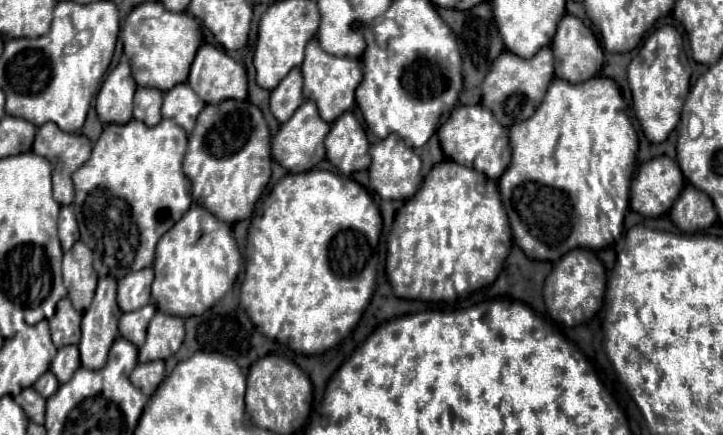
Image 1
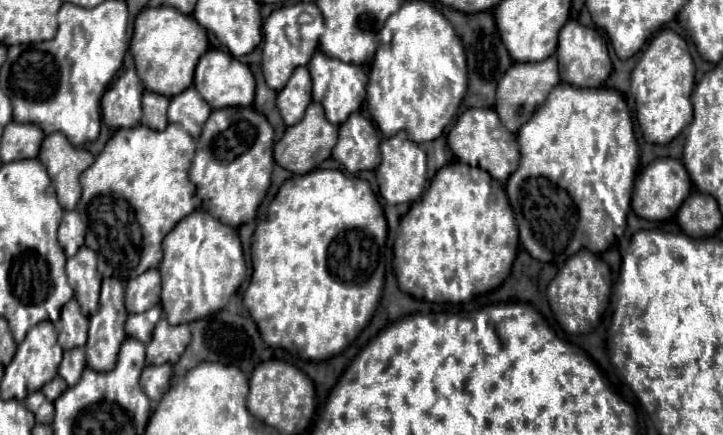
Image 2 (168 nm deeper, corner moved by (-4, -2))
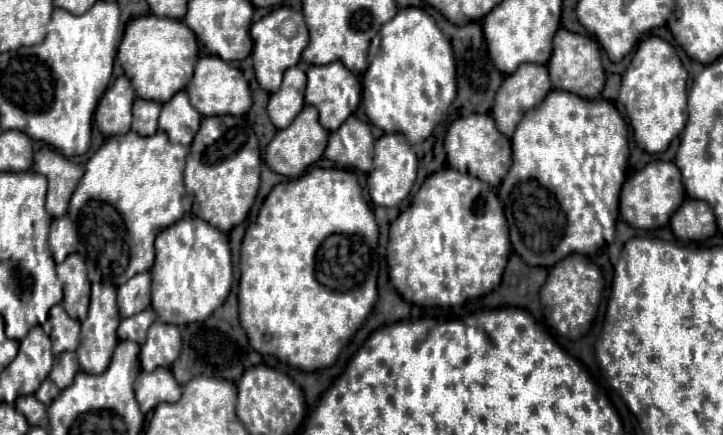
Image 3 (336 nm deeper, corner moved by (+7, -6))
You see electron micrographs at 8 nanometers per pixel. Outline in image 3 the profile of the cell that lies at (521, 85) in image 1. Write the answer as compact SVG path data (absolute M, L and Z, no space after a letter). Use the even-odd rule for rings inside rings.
M522 63L512 75L506 75L496 91L492 117L500 133L512 137L520 117L536 107L552 89L550 75L546 79L546 65Z

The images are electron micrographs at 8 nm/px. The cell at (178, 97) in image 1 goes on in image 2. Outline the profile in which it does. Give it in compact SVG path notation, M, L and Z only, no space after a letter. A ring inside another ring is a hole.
M189 87L187 91L171 97L167 117L169 123L181 125L193 139L197 139L209 113L211 107L207 107L207 101L195 91L195 87Z

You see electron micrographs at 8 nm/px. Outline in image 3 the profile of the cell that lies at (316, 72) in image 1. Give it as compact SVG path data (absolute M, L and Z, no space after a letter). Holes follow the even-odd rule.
M340 61L328 65L312 65L308 67L306 77L308 77L306 103L318 109L318 119L324 129L336 131L360 103L360 91L362 91L360 79L352 71L348 71Z

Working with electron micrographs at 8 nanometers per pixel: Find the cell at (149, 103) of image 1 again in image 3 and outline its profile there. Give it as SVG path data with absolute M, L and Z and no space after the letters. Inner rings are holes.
M136 99L132 131L140 133L140 135L154 135L158 131L160 107L162 107L160 103L152 103L152 101L146 101L146 99Z

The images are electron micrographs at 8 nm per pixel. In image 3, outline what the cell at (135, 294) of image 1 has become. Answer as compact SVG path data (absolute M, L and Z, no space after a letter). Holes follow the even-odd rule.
M138 273L118 287L120 317L136 315L150 307L150 273Z

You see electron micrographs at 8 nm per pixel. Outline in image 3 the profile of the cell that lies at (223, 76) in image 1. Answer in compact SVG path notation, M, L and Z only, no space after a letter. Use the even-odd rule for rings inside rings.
M206 55L200 57L194 69L194 77L186 87L190 103L204 115L244 115L250 105L252 105L252 97L250 97L250 87L248 81L244 79L242 71L238 67L232 67L230 63L222 61L220 57L214 55Z

